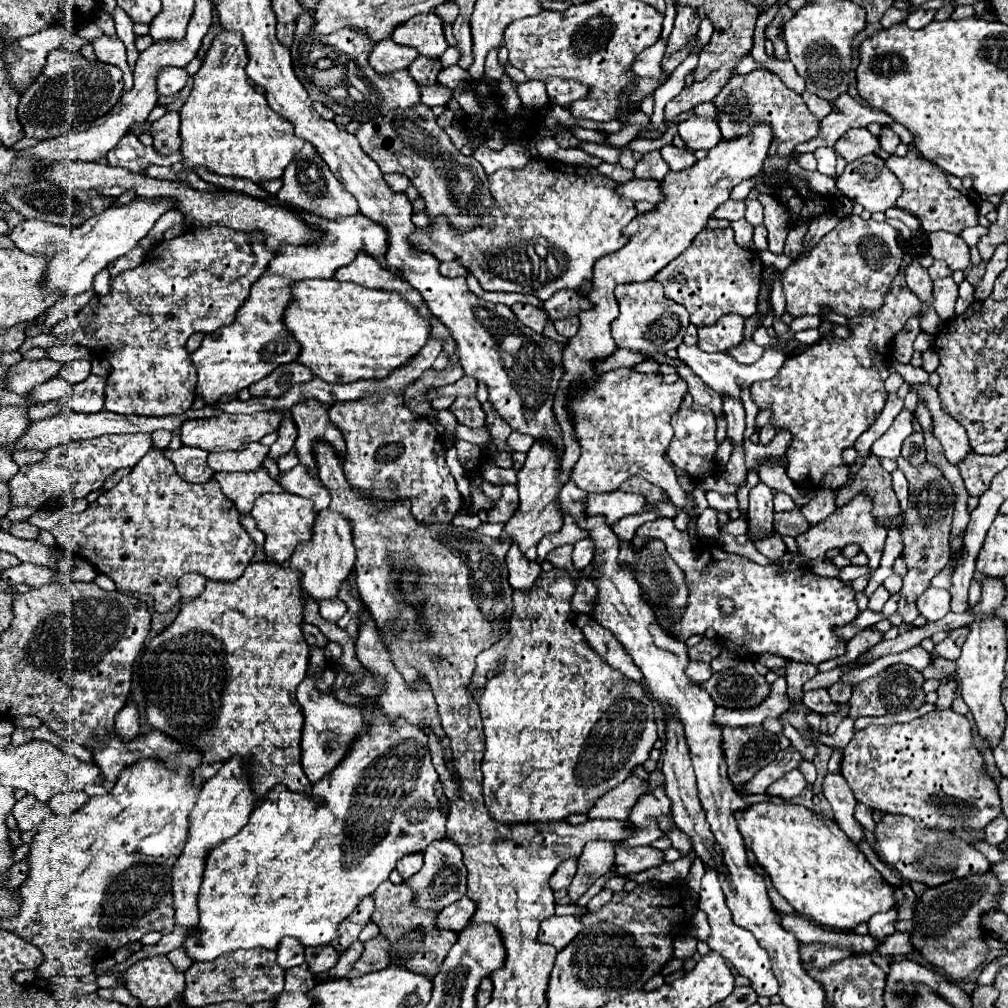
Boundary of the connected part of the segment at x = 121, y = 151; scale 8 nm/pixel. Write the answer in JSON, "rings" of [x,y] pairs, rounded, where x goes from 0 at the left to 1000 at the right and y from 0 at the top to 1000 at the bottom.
{"rings":[[[125,132],[119,142],[107,150],[105,154],[107,164],[111,166],[123,166],[131,172],[143,172],[147,164],[171,164],[173,158],[181,160],[179,152],[171,152],[169,156],[157,154],[151,146],[143,146],[135,134]]]}

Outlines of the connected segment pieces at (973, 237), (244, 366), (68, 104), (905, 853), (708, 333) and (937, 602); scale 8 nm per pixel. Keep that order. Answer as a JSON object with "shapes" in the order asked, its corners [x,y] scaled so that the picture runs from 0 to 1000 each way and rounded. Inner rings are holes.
{"shapes":[[[[968,223],[968,225],[962,225],[962,227],[956,227],[954,231],[952,231],[952,235],[964,245],[964,243],[968,243],[970,241],[970,237],[978,231],[980,227],[978,225],[974,225],[974,223]]],[[[302,211],[302,215],[312,223],[317,223],[321,227],[321,237],[313,243],[306,245],[292,245],[282,243],[278,245],[278,253],[274,253],[262,273],[250,283],[250,289],[242,303],[236,307],[234,316],[230,322],[224,322],[222,326],[216,326],[214,330],[202,332],[200,342],[188,350],[188,358],[194,364],[196,380],[194,380],[194,392],[200,394],[204,400],[212,402],[220,394],[232,394],[236,388],[248,384],[250,380],[266,374],[274,364],[294,358],[296,354],[296,340],[292,334],[282,326],[280,311],[288,299],[288,287],[286,283],[290,279],[298,277],[329,277],[331,269],[349,261],[353,251],[361,247],[363,251],[371,253],[381,265],[381,247],[383,247],[383,229],[367,219],[361,213],[333,217],[333,219],[321,219],[319,215],[312,215],[308,211]]],[[[58,47],[48,53],[42,74],[32,82],[32,86],[26,88],[24,94],[20,94],[18,118],[28,136],[36,136],[40,140],[52,138],[73,128],[79,122],[93,120],[111,110],[119,98],[121,86],[123,82],[119,66],[101,63],[97,59],[89,61],[79,53],[73,55],[63,47]]],[[[877,809],[869,816],[867,828],[869,848],[881,858],[889,860],[899,874],[911,874],[921,880],[929,880],[952,870],[980,866],[982,862],[982,854],[972,844],[948,832],[942,824],[915,822],[899,809]]],[[[718,313],[704,324],[692,326],[692,344],[702,350],[722,348],[738,336],[738,314],[734,313]]],[[[923,582],[911,592],[909,600],[913,610],[917,610],[921,616],[931,616],[942,606],[942,596],[944,596],[944,590],[940,586]]]]}

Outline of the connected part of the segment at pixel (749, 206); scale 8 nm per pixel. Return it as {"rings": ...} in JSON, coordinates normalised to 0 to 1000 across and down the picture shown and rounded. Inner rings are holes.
{"rings":[[[740,199],[740,219],[744,223],[756,223],[758,221],[758,205],[754,203],[754,199]]]}

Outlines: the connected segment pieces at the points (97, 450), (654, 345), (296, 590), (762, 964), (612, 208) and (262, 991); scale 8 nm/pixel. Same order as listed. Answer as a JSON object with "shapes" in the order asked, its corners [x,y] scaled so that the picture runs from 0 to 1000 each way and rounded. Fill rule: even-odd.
{"shapes":[[[[147,430],[103,432],[87,438],[56,441],[44,447],[44,455],[40,459],[20,463],[20,467],[8,477],[12,487],[12,503],[34,501],[40,505],[62,505],[71,497],[97,487],[113,467],[121,463],[133,463],[151,445],[151,441],[153,439]]],[[[645,277],[635,281],[613,282],[609,288],[615,313],[607,318],[607,334],[613,344],[637,350],[639,354],[663,350],[679,336],[679,326],[685,322],[685,311],[675,301],[659,295],[658,284]]],[[[248,559],[244,566],[240,568],[238,574],[234,576],[204,576],[204,584],[200,590],[194,594],[183,598],[175,610],[175,614],[159,626],[155,632],[149,634],[149,638],[139,646],[137,652],[137,664],[139,664],[139,674],[143,682],[143,695],[145,695],[145,715],[151,723],[165,727],[171,731],[175,737],[185,739],[185,741],[194,741],[200,745],[200,759],[212,759],[212,757],[224,757],[230,751],[238,751],[244,765],[246,765],[247,777],[253,787],[254,798],[257,799],[275,777],[282,779],[288,785],[296,787],[310,787],[310,777],[300,765],[298,757],[298,733],[300,733],[300,703],[292,691],[294,682],[302,674],[306,666],[306,652],[308,652],[308,642],[300,632],[298,626],[300,618],[300,584],[298,584],[298,568],[286,564],[286,563],[274,563],[268,559]]],[[[700,860],[700,866],[696,870],[696,882],[694,882],[694,892],[692,892],[692,900],[702,908],[702,916],[704,916],[704,930],[702,930],[702,938],[704,941],[712,943],[720,953],[724,953],[730,963],[738,969],[742,969],[746,973],[746,981],[750,981],[752,987],[758,987],[758,989],[766,989],[772,985],[772,973],[766,965],[766,959],[764,959],[764,949],[762,945],[758,945],[758,941],[754,941],[750,930],[746,930],[746,926],[742,926],[740,922],[734,922],[728,918],[726,914],[726,908],[722,906],[722,900],[720,900],[720,894],[718,894],[718,886],[714,882],[714,876],[712,876],[712,868],[708,862],[702,862]]],[[[530,156],[530,158],[524,160],[524,164],[522,164],[520,168],[516,168],[516,170],[510,170],[510,168],[496,168],[496,170],[492,170],[490,174],[486,174],[484,180],[486,180],[488,195],[492,197],[492,205],[484,211],[484,215],[478,215],[478,219],[476,219],[468,229],[456,233],[456,231],[452,231],[452,229],[440,219],[440,215],[435,215],[435,217],[427,223],[427,229],[417,229],[417,227],[413,227],[413,231],[409,233],[409,241],[411,241],[415,247],[421,247],[423,251],[431,251],[431,255],[435,255],[437,259],[450,259],[450,253],[452,253],[452,257],[454,257],[466,271],[472,273],[472,277],[476,279],[478,287],[482,287],[482,289],[512,289],[512,291],[530,293],[530,295],[534,295],[536,299],[542,299],[544,295],[548,295],[548,293],[550,293],[552,289],[556,289],[556,287],[569,287],[569,289],[573,289],[573,287],[583,287],[583,283],[587,283],[587,263],[589,263],[595,255],[599,255],[599,253],[603,253],[603,251],[609,251],[609,249],[613,249],[615,245],[621,243],[621,235],[617,235],[617,227],[633,213],[627,199],[621,199],[621,197],[617,197],[617,195],[613,195],[613,193],[609,191],[611,182],[609,182],[607,178],[595,174],[589,166],[581,166],[581,168],[579,168],[579,166],[569,166],[569,164],[554,164],[554,160],[540,160],[540,158],[532,158],[532,156]]],[[[238,941],[234,947],[222,947],[214,953],[194,953],[185,965],[185,981],[183,981],[183,997],[185,999],[202,999],[208,995],[220,993],[236,993],[250,997],[254,993],[272,991],[282,979],[282,961],[274,957],[274,945],[266,945],[264,941]],[[216,977],[228,977],[232,983],[216,985]]]]}

